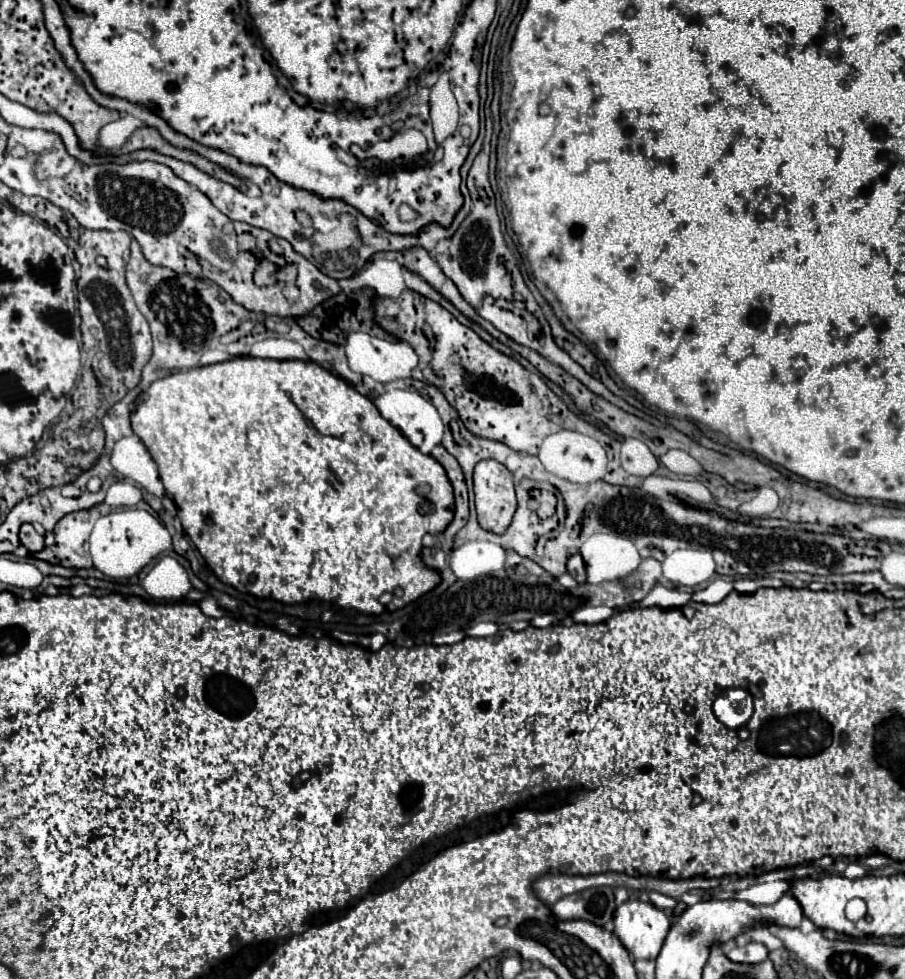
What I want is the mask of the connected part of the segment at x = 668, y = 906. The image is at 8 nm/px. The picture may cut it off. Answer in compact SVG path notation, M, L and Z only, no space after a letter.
M651 892L651 902L657 906L657 908L661 908L661 910L673 910L675 906L677 906L677 902L673 900L673 898L669 898L669 896L665 896L665 894L659 894L659 892Z

